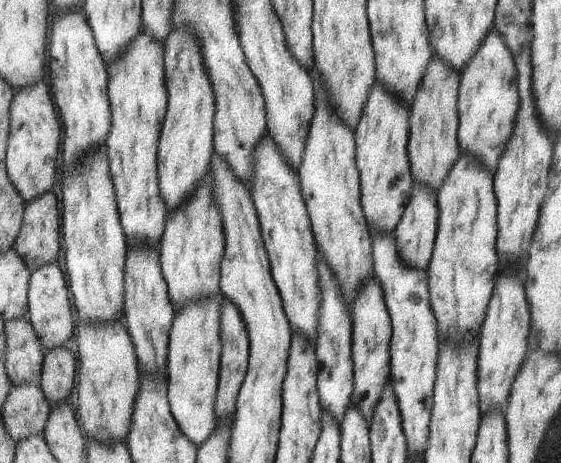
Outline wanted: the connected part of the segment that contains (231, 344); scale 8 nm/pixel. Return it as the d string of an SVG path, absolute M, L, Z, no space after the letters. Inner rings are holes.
M225 296L221 316L222 327L222 356L220 381L216 400L217 426L216 430L224 425L231 417L235 416L237 398L243 387L246 375L249 372L249 360L251 355L251 340L246 328L245 320L238 310L237 304Z

